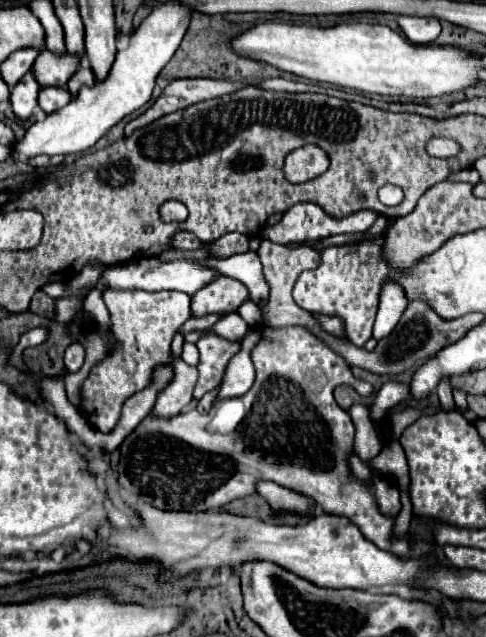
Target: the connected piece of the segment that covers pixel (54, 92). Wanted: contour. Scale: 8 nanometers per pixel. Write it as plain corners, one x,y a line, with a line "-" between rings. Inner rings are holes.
40,88
38,104
46,114
52,114
64,108
72,100
72,94
66,88

